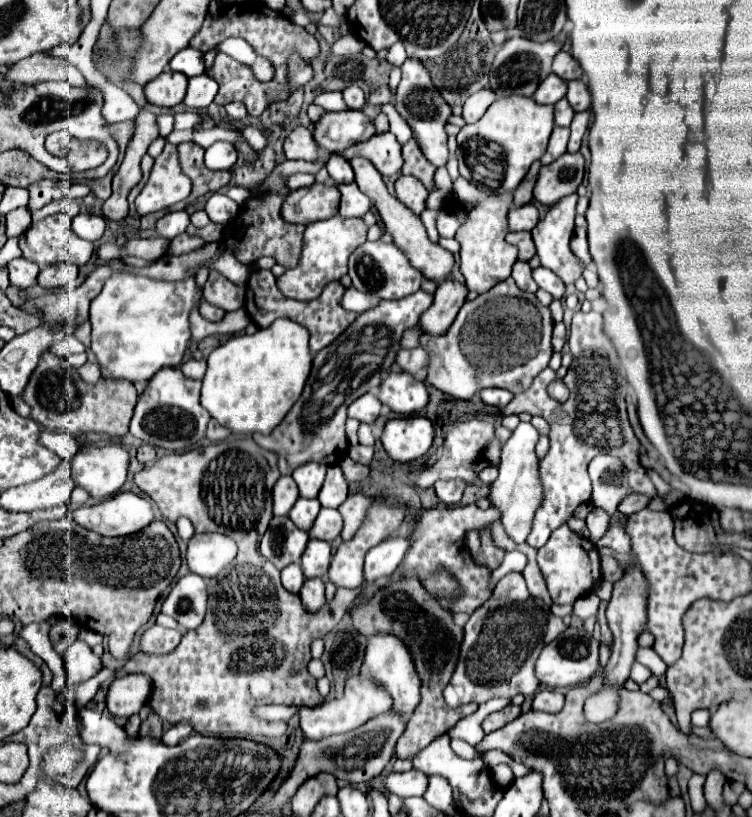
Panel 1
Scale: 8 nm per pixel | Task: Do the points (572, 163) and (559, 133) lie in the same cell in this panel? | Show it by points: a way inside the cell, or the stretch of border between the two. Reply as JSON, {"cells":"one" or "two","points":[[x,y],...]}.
{"cells":"two","points":[[543,165],[552,164],[554,160],[557,160],[558,158],[560,158],[560,156],[563,156],[567,151]]}

